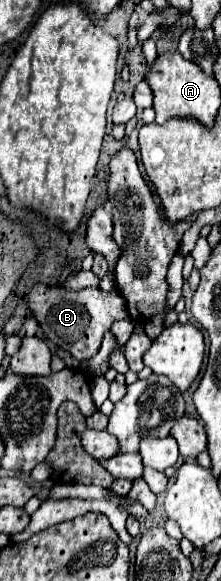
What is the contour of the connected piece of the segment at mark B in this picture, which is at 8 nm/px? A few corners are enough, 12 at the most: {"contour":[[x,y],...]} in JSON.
{"contour":[[37,284],[29,308],[49,342],[75,360],[99,352],[127,316],[101,288]]}

